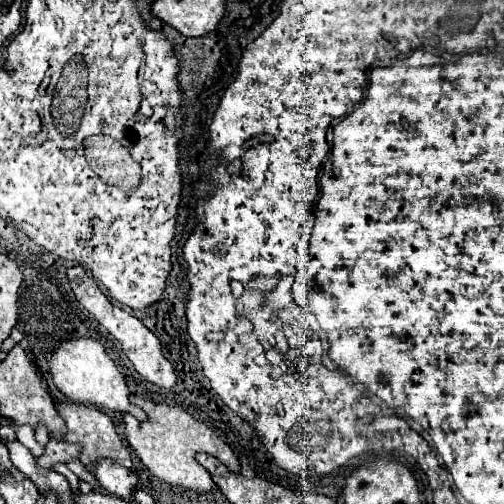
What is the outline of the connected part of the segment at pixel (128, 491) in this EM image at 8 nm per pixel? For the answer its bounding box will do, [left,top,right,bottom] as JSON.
[95,459,139,501]

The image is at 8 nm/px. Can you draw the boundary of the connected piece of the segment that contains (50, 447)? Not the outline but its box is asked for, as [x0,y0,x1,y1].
[37,439,79,469]

